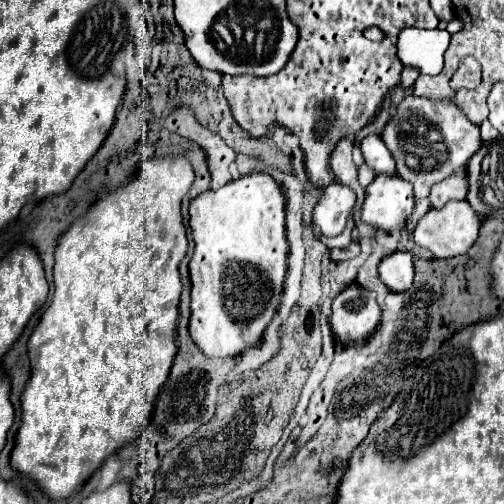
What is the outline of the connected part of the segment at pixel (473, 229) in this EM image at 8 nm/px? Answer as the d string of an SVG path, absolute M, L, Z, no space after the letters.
M450 200L440 210L430 208L420 218L412 236L420 246L428 248L434 254L434 258L452 258L452 256L460 256L468 252L468 248L478 238L478 228L480 228L480 216L472 210L468 200Z

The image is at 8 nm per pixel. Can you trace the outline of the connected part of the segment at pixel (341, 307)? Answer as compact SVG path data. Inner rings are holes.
M352 282L332 302L330 326L342 344L366 340L380 322L380 306L372 290Z

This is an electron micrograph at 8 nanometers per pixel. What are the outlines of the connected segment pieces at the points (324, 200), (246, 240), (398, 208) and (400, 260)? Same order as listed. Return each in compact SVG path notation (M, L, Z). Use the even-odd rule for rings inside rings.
M338 182L328 184L328 188L322 190L322 194L320 194L320 200L318 200L314 214L312 214L312 228L314 228L314 234L330 250L332 248L346 248L350 244L350 234L352 234L352 228L354 228L354 220L352 220L354 200L356 200L356 194L348 186L338 184Z
M254 172L228 182L220 190L208 190L190 202L190 228L194 254L190 260L192 316L190 336L206 356L234 356L260 342L264 328L278 310L286 276L286 200L280 186L266 172Z
M376 176L362 204L362 220L374 228L394 232L404 228L406 218L414 208L414 192L400 176Z
M392 252L380 262L380 278L392 292L404 292L412 286L414 258L410 252Z

